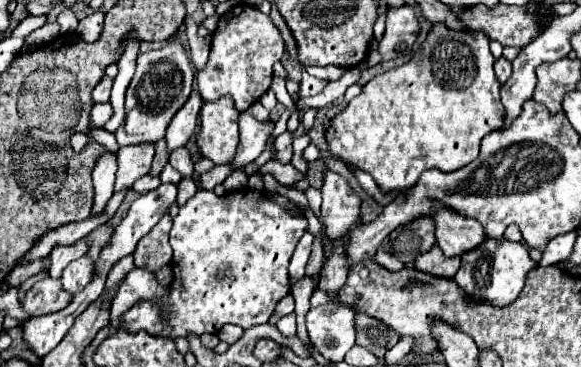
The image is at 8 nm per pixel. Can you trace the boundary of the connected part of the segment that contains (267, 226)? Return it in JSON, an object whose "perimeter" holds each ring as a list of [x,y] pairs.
{"perimeter":[[[249,188],[217,196],[197,190],[173,218],[169,244],[173,248],[173,282],[165,300],[165,318],[157,302],[139,302],[123,314],[123,328],[147,330],[155,336],[179,338],[191,334],[217,334],[225,324],[249,328],[265,324],[277,302],[289,294],[287,266],[307,220],[291,216],[263,192]]]}

